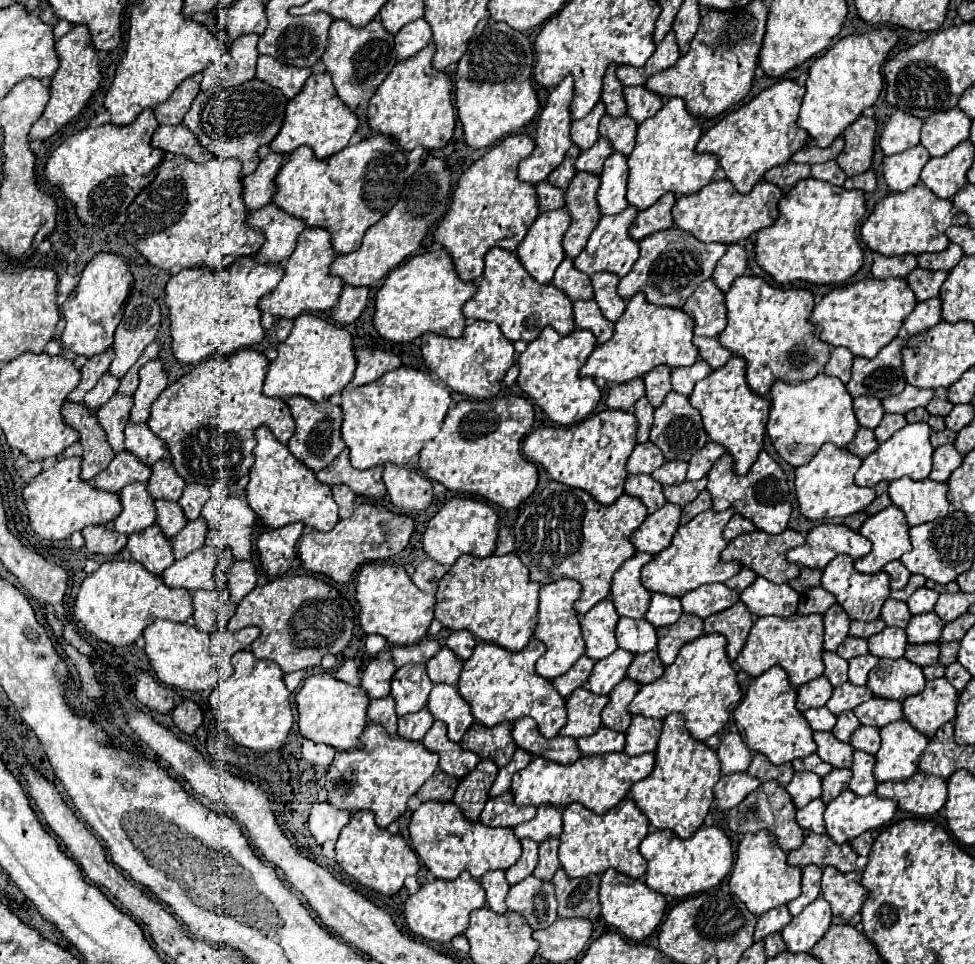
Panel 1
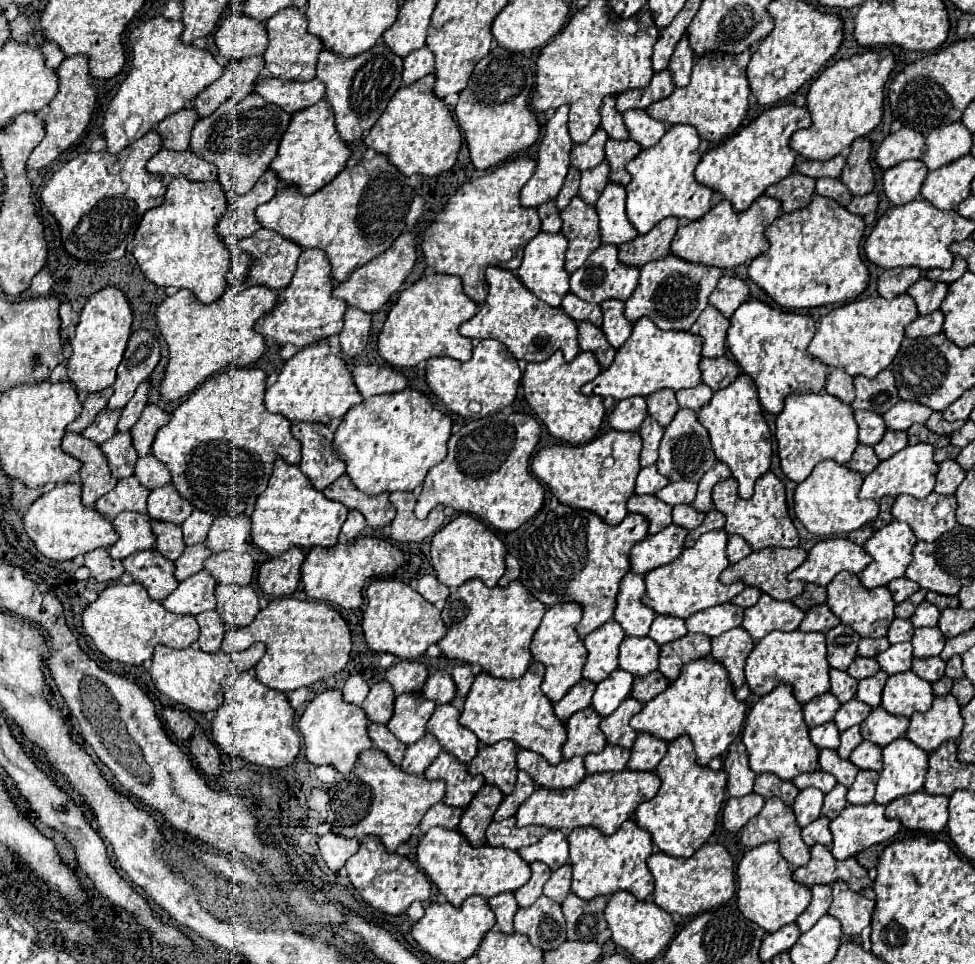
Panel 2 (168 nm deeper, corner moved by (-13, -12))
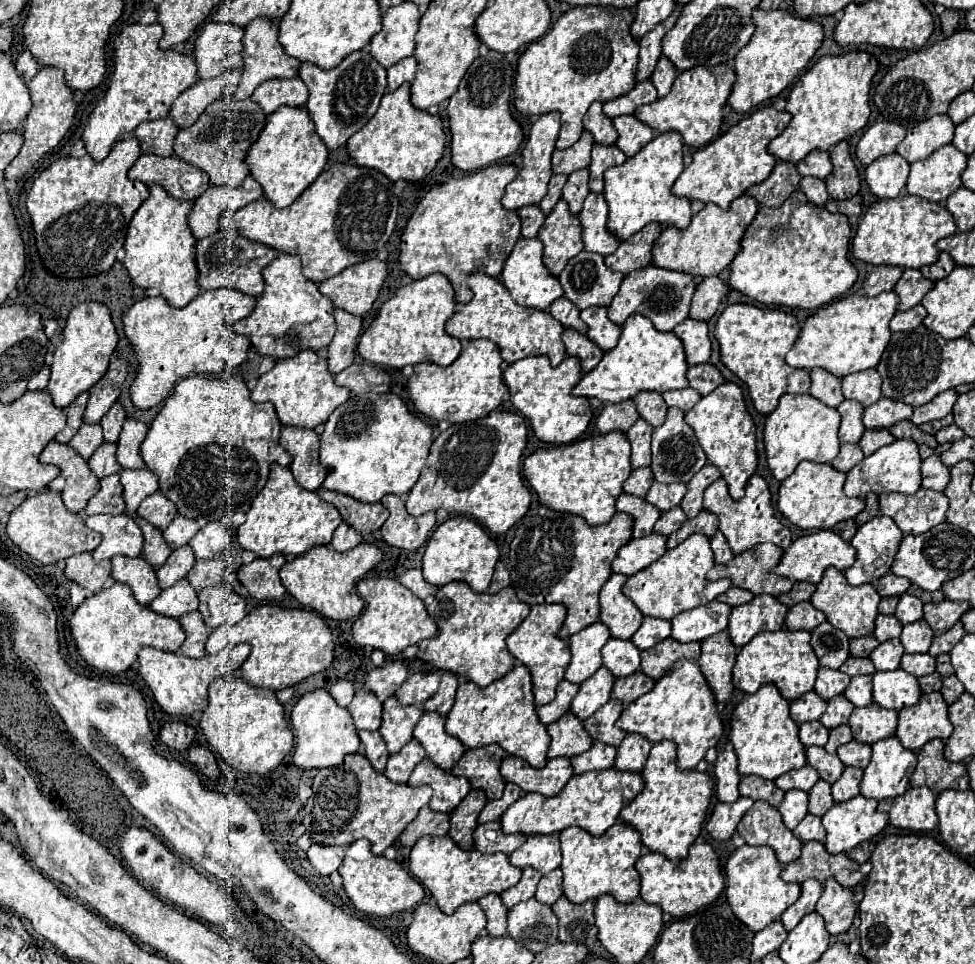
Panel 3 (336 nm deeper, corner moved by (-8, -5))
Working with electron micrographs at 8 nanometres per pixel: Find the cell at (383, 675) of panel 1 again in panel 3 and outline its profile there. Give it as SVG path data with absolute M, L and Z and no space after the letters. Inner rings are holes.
M366 689L356 691L352 703L348 705L348 711L354 717L356 729L376 731L382 723L382 703L372 693L366 693Z

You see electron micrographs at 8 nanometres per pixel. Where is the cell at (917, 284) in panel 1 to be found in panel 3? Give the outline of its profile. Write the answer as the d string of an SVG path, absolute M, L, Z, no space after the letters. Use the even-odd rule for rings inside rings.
M904 269L900 281L894 287L894 291L898 291L898 297L900 297L898 311L908 311L916 307L932 287L934 287L934 281L922 277L920 269Z

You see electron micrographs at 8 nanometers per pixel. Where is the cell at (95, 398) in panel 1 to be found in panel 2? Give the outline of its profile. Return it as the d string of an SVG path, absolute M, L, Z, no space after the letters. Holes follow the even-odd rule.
M101 410L99 416L95 418L95 422L83 430L83 438L101 446L105 440L109 440L115 434L117 420L119 420L119 412Z

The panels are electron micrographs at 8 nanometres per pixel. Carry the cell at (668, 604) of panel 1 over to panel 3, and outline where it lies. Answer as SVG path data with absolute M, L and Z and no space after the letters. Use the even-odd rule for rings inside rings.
M644 617L640 629L632 635L632 641L640 649L650 649L666 637L670 637L670 621L662 621L658 617L656 619L654 617Z

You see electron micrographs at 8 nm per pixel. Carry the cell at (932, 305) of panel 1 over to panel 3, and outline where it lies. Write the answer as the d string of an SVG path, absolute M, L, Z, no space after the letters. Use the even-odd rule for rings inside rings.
M916 305L910 311L896 313L894 321L890 321L892 323L890 327L892 327L892 331L908 331L908 329L914 329L914 327L922 325L924 319L926 319L926 309L922 305Z

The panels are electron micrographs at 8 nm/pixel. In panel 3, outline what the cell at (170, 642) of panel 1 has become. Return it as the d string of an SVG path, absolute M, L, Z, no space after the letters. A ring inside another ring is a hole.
M240 643L236 647L226 647L214 655L208 653L202 659L186 657L180 651L164 653L154 647L144 647L138 653L138 661L140 661L140 675L146 681L146 685L150 687L150 691L154 693L154 699L158 701L158 705L166 713L170 713L174 717L182 717L182 715L192 715L194 711L204 711L206 701L208 701L210 683L218 677L228 677L230 673L240 669L242 663L246 661L248 653L250 653L250 645L246 645L246 643Z

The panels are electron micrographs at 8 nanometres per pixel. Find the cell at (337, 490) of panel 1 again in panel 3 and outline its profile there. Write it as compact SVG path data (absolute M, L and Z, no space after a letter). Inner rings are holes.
M340 523L332 537L332 545L336 551L348 551L348 549L356 547L360 541L362 541L360 533L356 529L352 529L352 525L346 525L346 523Z

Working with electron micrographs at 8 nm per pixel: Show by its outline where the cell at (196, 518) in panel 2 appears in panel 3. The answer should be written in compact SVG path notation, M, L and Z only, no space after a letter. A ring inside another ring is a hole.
M178 515L178 517L164 529L164 539L166 539L166 543L168 543L172 549L178 549L178 547L186 545L186 543L198 533L198 529L200 529L198 521Z

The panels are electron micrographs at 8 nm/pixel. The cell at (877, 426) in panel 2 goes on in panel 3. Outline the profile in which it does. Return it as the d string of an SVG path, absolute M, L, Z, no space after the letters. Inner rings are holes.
M842 401L838 407L838 413L842 415L842 425L840 425L840 441L842 443L858 443L866 427L862 425L862 413L864 407L858 405L858 401Z

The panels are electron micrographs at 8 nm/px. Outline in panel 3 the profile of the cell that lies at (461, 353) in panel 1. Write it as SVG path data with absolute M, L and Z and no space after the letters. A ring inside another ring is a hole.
M472 339L468 347L460 353L460 357L448 367L426 361L418 363L408 379L410 399L422 415L436 421L448 419L452 423L464 423L472 419L482 419L502 403L504 393L508 391L502 379L500 365L502 355L498 353L498 345L486 339Z

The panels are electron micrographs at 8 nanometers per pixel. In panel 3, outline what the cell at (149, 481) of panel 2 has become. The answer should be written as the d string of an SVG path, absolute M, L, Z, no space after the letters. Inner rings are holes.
M122 469L120 481L124 485L126 499L126 515L132 515L140 501L158 489L158 477L150 469Z

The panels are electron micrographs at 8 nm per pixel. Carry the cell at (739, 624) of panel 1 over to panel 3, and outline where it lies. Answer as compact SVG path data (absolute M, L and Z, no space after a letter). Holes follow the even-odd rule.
M726 631L716 633L714 637L702 641L702 655L698 659L698 665L720 703L728 701L734 691L732 683L734 663L736 663L736 647Z

